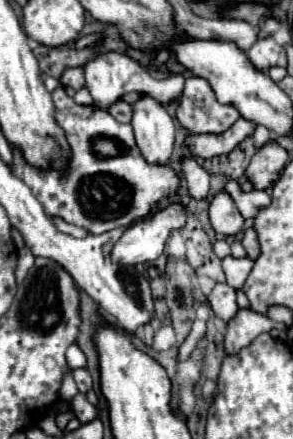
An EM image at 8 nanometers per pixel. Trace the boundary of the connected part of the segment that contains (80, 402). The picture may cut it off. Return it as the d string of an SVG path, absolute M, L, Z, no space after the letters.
M77 393L77 395L73 397L71 405L73 405L73 413L75 413L75 417L77 417L81 423L89 423L89 421L93 421L93 419L97 417L95 407L85 399L83 393Z

